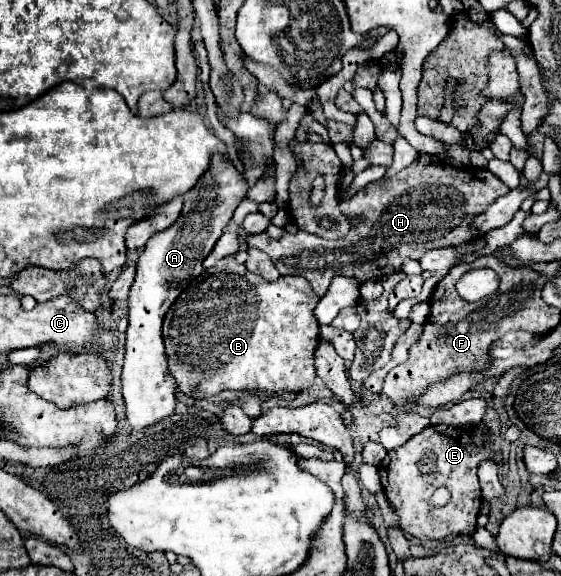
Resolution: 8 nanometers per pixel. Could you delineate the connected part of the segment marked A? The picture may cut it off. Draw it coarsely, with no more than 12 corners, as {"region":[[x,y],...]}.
{"region":[[214,154],[128,298],[122,396],[144,430],[176,406],[162,320],[248,186]]}

